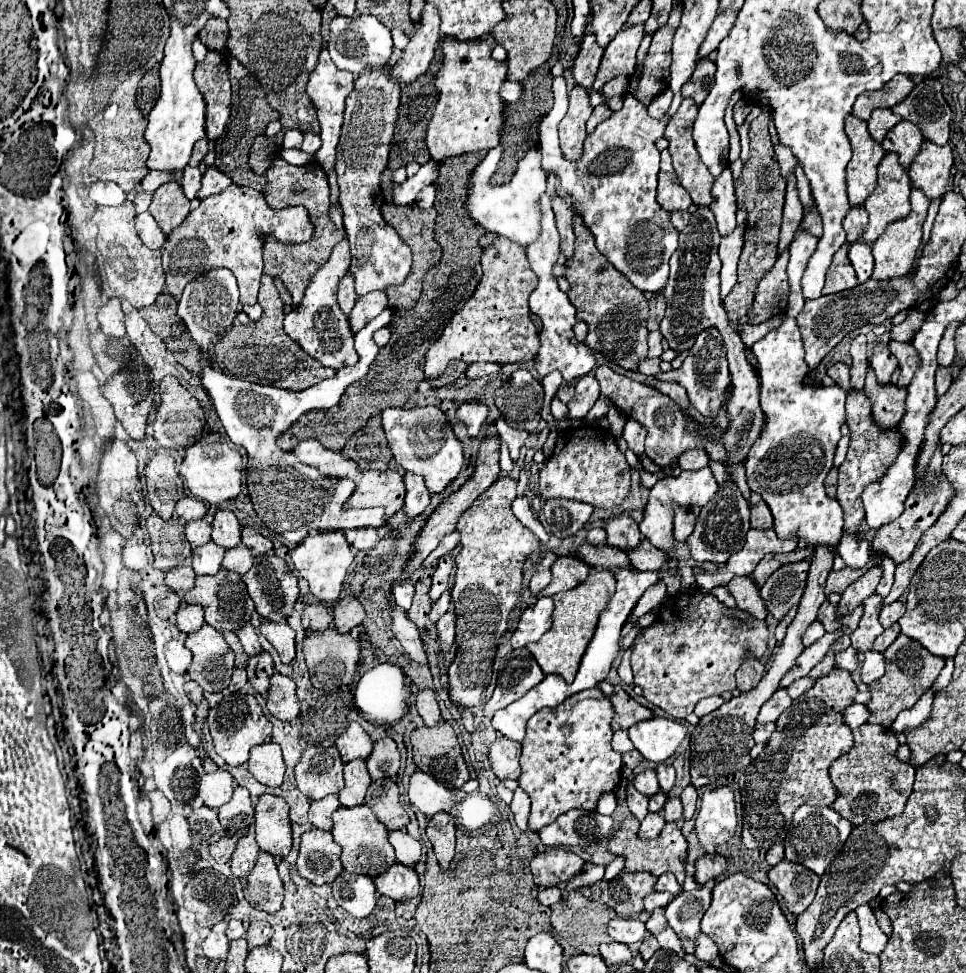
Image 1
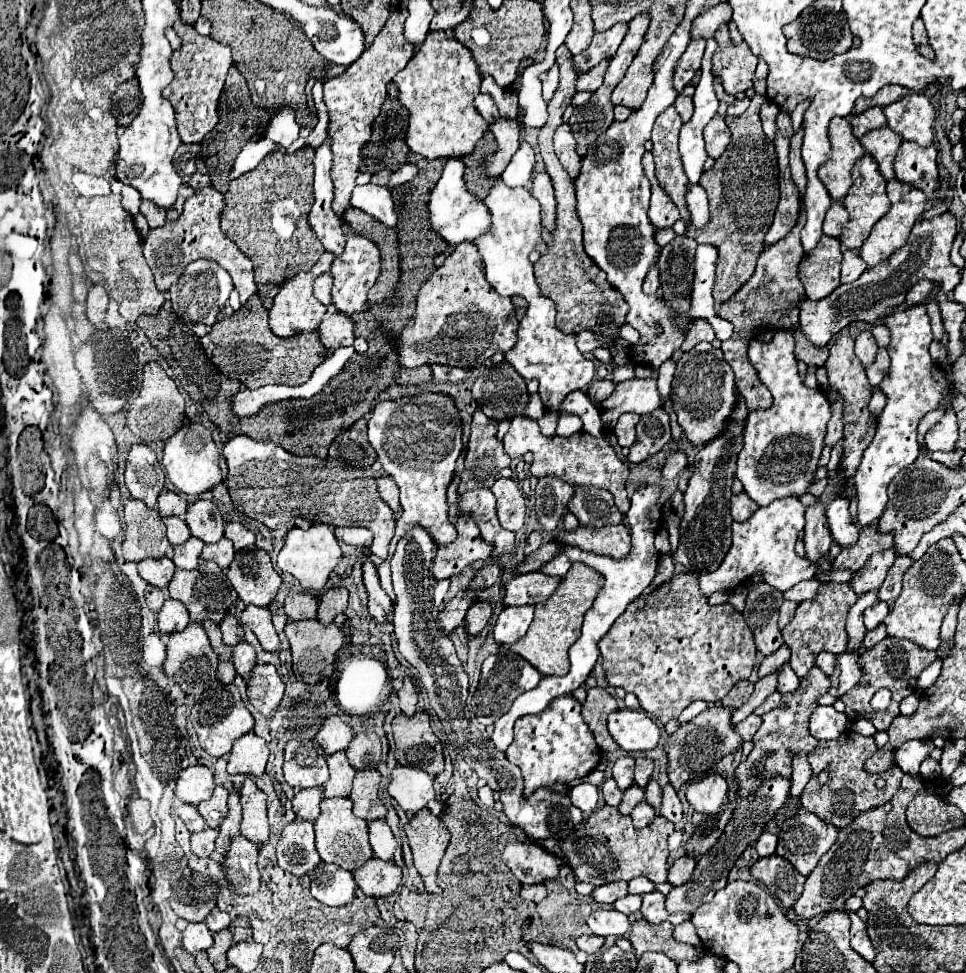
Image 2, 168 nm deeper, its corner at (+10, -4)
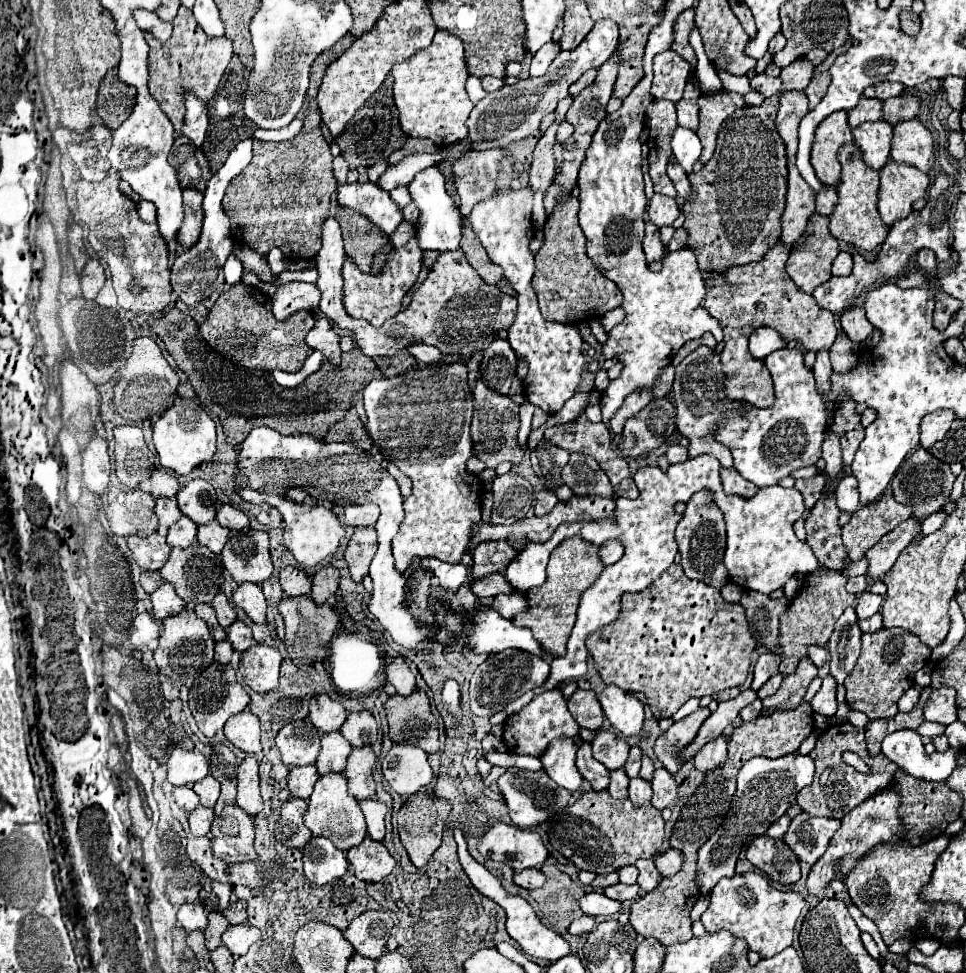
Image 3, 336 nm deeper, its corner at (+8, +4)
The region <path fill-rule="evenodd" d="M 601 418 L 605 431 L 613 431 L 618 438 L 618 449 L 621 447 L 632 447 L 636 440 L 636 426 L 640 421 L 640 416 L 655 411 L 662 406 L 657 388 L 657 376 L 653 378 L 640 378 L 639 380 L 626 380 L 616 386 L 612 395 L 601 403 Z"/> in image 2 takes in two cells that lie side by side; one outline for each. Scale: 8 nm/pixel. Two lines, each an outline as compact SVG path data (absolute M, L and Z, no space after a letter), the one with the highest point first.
M657 376L626 380L616 386L612 395L601 403L601 418L605 431L612 431L620 415L627 412L639 416L662 406L657 388Z
M627 412L620 415L617 419L616 426L612 430L614 435L618 438L618 449L621 447L632 447L636 440L636 426L640 421L638 414Z

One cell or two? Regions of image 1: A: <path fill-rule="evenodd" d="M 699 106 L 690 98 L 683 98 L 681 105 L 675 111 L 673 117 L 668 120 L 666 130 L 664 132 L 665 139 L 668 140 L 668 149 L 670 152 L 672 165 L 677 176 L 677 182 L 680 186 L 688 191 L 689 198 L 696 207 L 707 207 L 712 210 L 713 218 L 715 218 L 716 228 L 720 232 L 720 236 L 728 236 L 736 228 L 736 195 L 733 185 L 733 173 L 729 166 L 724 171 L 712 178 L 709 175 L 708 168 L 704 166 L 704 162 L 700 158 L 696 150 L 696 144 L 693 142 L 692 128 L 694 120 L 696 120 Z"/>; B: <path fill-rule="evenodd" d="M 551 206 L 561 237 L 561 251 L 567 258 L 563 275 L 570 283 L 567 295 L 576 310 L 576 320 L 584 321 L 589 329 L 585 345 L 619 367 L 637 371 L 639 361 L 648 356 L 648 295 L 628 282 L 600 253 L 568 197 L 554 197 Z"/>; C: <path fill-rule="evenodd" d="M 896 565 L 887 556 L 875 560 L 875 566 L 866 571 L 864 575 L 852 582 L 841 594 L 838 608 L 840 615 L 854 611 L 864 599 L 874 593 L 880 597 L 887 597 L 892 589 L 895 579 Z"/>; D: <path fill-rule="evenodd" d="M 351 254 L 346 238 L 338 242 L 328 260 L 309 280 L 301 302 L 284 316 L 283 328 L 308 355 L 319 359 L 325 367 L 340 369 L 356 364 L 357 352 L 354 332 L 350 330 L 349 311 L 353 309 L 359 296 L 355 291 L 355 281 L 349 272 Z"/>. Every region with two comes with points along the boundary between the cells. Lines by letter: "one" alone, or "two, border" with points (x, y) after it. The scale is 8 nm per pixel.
A: two, border (713, 178), (710, 187), (711, 201), (709, 205)
B: two, border (576, 213), (572, 219), (572, 230), (574, 233), (572, 256), (567, 260)
C: two, border (875, 566), (879, 565), (882, 568), (882, 576), (875, 587), (875, 592)
D: two, border (349, 272), (337, 283), (335, 293), (339, 308), (347, 316)

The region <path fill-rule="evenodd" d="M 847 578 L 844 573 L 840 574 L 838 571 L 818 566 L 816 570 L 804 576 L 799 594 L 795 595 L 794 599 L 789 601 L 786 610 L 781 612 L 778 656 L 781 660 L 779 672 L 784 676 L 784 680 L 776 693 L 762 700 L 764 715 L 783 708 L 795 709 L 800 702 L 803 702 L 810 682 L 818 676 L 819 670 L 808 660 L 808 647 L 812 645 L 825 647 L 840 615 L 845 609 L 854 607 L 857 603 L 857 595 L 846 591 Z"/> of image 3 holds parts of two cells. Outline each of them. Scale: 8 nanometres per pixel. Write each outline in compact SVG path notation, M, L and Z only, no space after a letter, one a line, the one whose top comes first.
M818 566L816 570L804 576L799 594L789 601L786 610L780 614L780 637L778 639L780 674L786 676L796 671L800 659L807 657L808 647L812 645L825 647L840 615L845 609L855 606L857 595L846 591L847 578L848 576L844 573L840 574L838 571L822 566Z
M806 658L800 659L796 671L784 676L776 693L762 700L763 714L769 715L773 710L795 709L803 702L812 679L818 676L818 668Z

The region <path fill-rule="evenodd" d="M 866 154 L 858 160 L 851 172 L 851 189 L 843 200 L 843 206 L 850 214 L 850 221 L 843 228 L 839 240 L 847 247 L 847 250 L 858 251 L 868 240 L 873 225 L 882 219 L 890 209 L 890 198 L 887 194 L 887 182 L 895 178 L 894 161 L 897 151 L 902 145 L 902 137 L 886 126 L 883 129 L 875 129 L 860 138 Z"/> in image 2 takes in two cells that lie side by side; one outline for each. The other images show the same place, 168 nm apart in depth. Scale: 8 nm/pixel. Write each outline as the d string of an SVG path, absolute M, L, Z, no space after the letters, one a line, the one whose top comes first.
M886 126L883 129L875 129L866 133L860 138L860 143L864 146L864 150L876 159L884 179L887 182L894 179L894 161L902 145L902 137Z
M866 152L862 159L858 160L851 172L851 189L843 200L843 206L850 214L850 221L843 228L839 240L847 247L847 250L858 251L868 240L868 236L873 229L873 225L882 219L883 215L890 209L890 198L887 194L887 181L879 171L878 162L872 155Z

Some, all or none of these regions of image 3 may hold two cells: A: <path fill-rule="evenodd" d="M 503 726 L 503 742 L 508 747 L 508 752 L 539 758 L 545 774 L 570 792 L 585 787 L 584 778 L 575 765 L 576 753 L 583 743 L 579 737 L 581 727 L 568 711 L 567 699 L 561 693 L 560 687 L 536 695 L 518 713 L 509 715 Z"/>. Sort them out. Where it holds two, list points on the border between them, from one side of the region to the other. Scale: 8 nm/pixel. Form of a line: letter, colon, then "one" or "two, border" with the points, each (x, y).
A: two, border (578, 736), (556, 738), (538, 757)

